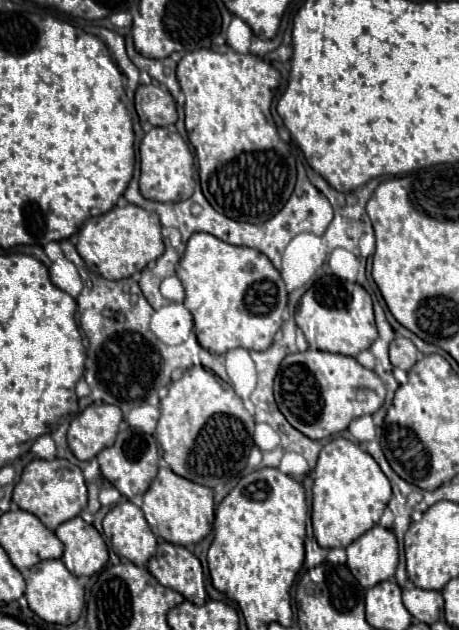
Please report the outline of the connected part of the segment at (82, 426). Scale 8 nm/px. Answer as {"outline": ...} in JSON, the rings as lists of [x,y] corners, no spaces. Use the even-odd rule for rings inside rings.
{"outline":[[[109,403],[89,405],[71,421],[67,431],[67,441],[73,455],[79,461],[89,461],[103,447],[111,447],[111,443],[117,437],[121,421],[123,415],[119,407]]]}

